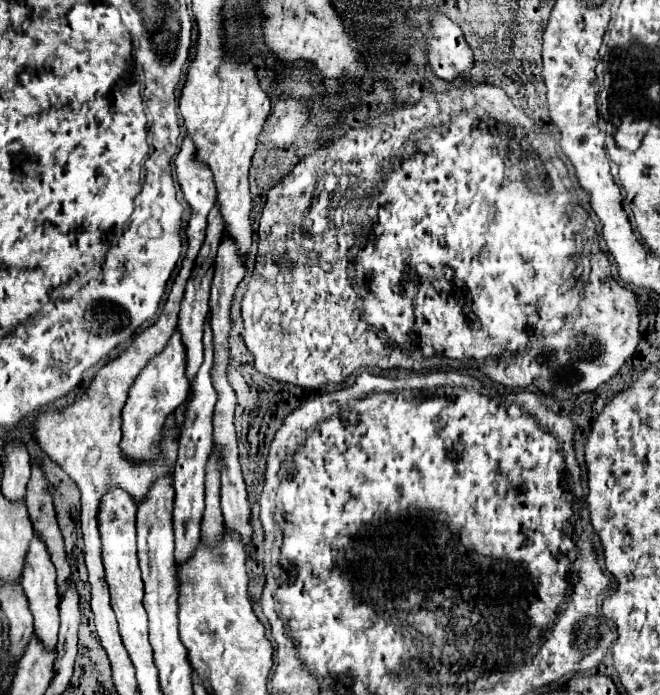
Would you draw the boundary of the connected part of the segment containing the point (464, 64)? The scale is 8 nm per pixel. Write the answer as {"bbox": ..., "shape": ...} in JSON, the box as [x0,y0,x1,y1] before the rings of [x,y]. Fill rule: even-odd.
{"bbox":[426,12,476,82],"shape":[[[432,12],[426,56],[436,76],[446,82],[454,82],[460,78],[458,72],[470,72],[476,64],[474,52],[464,40],[460,26],[440,12]]]}

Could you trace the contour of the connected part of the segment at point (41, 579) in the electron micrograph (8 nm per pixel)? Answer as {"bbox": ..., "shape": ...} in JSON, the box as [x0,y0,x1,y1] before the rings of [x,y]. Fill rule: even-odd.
{"bbox":[22,532,60,648],"shape":[[[34,532],[32,544],[28,548],[28,556],[24,558],[24,576],[22,586],[28,596],[28,606],[34,616],[34,632],[42,640],[44,646],[54,648],[58,628],[60,628],[60,616],[58,616],[58,588],[56,588],[56,568],[52,568],[52,560],[48,560],[48,548],[44,548],[44,540],[40,540]]]}

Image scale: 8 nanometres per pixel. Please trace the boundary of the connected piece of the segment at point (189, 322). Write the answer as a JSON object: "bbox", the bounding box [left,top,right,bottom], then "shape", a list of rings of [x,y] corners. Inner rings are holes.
{"bbox":[178,206,222,382],"shape":[[[218,206],[212,208],[210,216],[208,216],[208,230],[206,230],[206,240],[200,248],[200,254],[196,258],[194,270],[188,278],[186,284],[186,292],[182,298],[182,310],[180,310],[180,322],[178,322],[178,330],[180,336],[184,340],[186,346],[186,376],[192,382],[196,378],[196,372],[200,370],[200,364],[204,362],[204,352],[202,352],[202,334],[204,334],[204,320],[208,316],[208,300],[210,300],[210,284],[212,284],[212,274],[214,274],[214,260],[216,260],[216,250],[220,244],[220,236],[222,236],[222,220],[218,214]]]}

